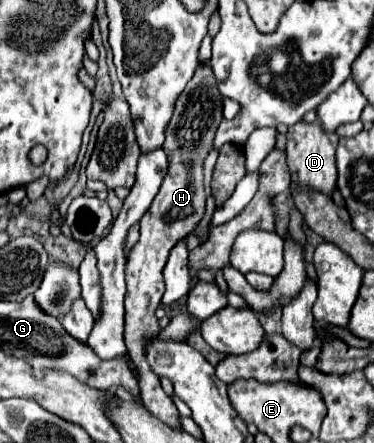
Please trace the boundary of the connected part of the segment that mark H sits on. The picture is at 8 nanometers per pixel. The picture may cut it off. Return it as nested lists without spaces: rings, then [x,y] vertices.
[[[199,63],[199,67],[195,69],[195,75],[187,83],[187,89],[183,89],[183,93],[175,101],[175,111],[167,127],[167,139],[163,143],[163,151],[169,157],[169,169],[167,169],[167,175],[163,179],[163,185],[157,197],[153,199],[151,207],[139,221],[141,239],[131,249],[127,269],[125,269],[127,271],[125,345],[135,365],[135,371],[139,375],[141,401],[155,417],[159,417],[163,423],[171,427],[179,427],[179,413],[171,397],[163,391],[159,377],[147,365],[145,347],[147,347],[147,337],[157,337],[159,333],[155,309],[159,307],[163,291],[165,291],[163,267],[167,263],[169,251],[181,239],[185,239],[195,229],[195,225],[199,225],[199,221],[203,219],[203,213],[205,213],[203,163],[207,155],[211,153],[211,141],[215,139],[215,129],[219,127],[221,119],[223,119],[223,97],[219,93],[219,87],[215,85],[215,75],[211,73],[209,63]]]

